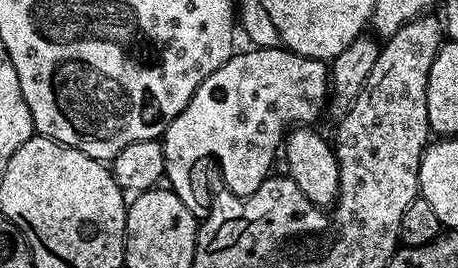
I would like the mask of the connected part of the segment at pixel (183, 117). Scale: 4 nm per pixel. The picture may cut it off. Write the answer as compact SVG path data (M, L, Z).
M247 47L244 53L236 52L189 99L185 111L169 123L161 138L165 151L165 181L172 191L193 211L196 219L203 218L203 193L195 193L195 181L191 181L191 165L195 165L195 157L203 157L203 153L215 153L219 161L223 161L223 173L227 173L227 181L231 181L231 189L235 189L235 199L253 195L261 183L272 176L271 164L277 161L277 150L285 140L285 134L296 123L311 123L315 117L315 101L326 106L329 101L329 65L326 61L318 61L292 49L256 49Z

